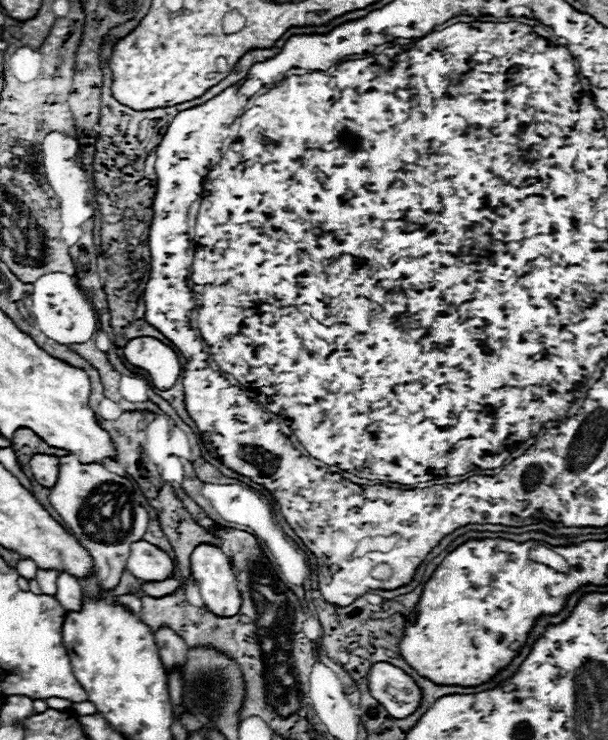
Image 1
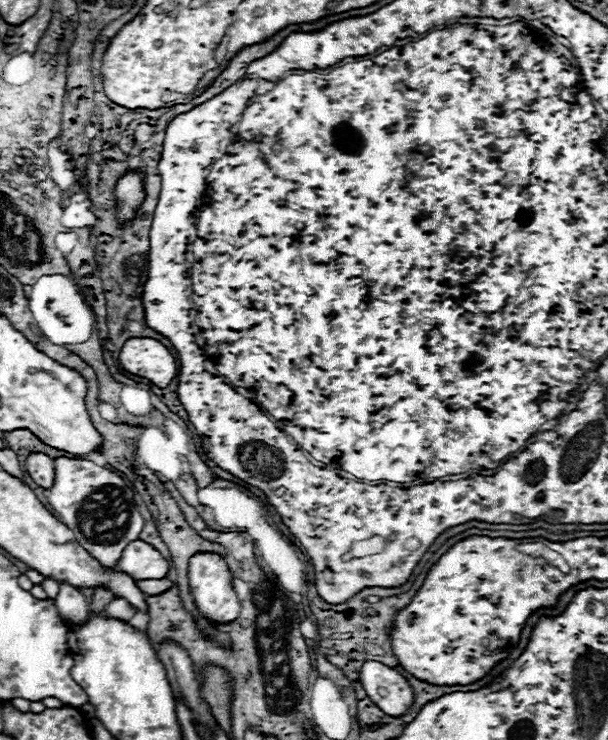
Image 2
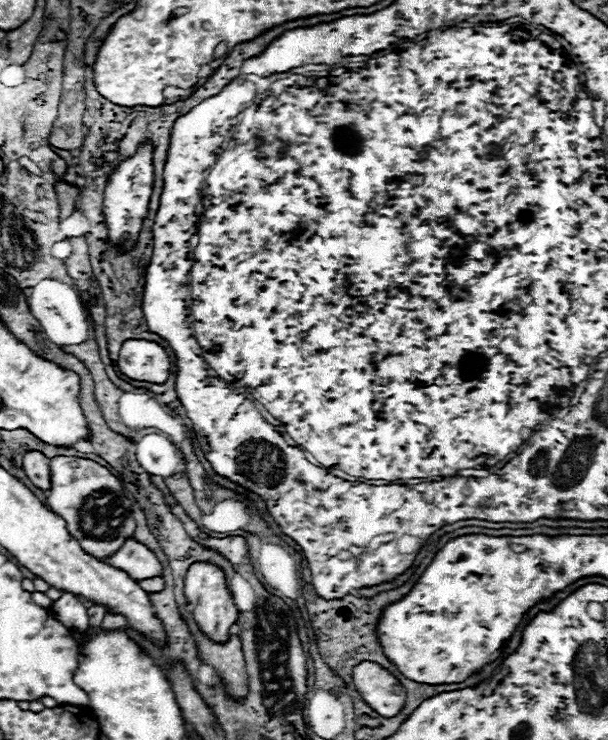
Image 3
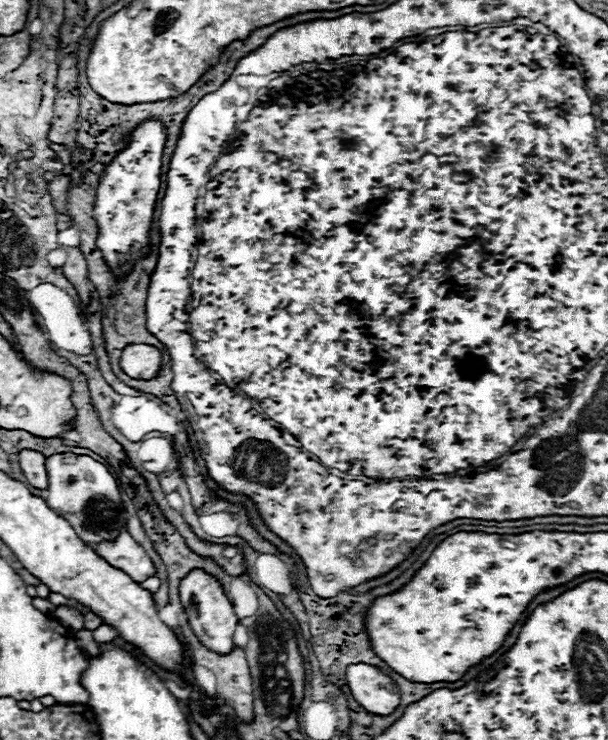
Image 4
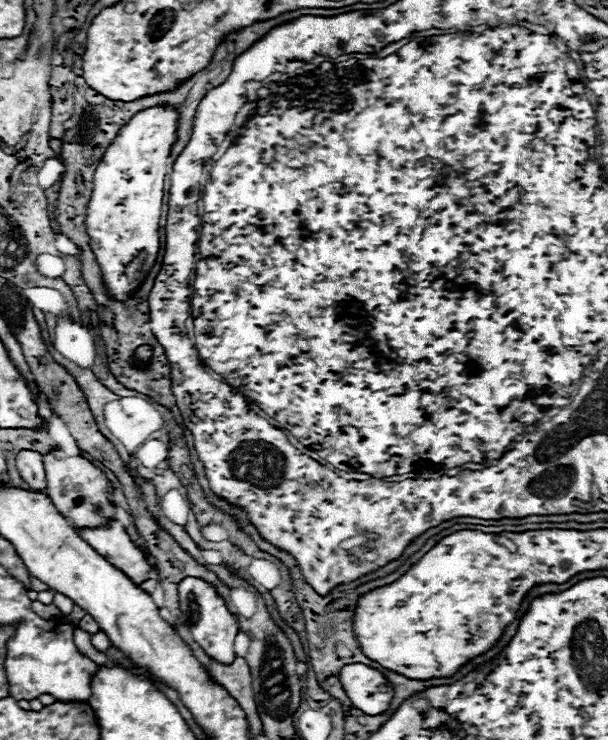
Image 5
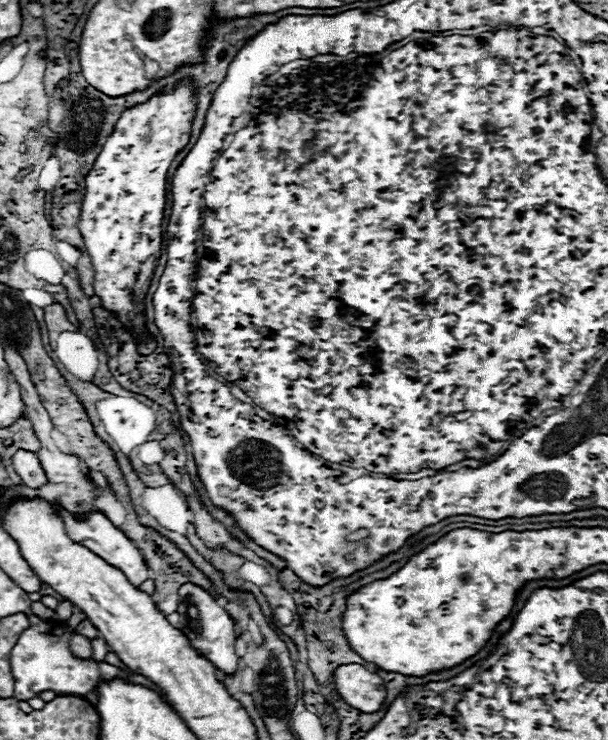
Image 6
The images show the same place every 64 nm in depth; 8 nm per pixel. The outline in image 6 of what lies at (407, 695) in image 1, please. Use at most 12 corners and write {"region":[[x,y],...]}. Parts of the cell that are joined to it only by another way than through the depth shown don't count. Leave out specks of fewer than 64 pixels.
{"region":[[362,664],[334,672],[338,694],[372,714],[386,698],[384,680]]}

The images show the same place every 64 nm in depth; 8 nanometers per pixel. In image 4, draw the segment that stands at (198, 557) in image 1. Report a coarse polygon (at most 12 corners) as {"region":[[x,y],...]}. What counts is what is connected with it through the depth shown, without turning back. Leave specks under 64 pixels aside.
{"region":[[202,568],[180,582],[182,606],[200,642],[232,650],[238,624],[222,584]]}

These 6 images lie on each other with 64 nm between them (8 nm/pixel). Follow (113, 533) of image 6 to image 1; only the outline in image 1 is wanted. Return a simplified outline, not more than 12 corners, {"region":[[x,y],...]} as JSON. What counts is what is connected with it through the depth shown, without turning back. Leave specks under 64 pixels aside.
{"region":[[132,544],[126,568],[144,582],[174,576],[164,550]]}

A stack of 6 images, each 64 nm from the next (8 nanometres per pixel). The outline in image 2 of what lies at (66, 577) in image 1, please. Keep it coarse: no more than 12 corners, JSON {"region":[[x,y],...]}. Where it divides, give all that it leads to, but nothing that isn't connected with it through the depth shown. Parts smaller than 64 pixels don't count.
{"region":[[60,582],[54,598],[66,622],[82,622],[88,616],[84,594]]}

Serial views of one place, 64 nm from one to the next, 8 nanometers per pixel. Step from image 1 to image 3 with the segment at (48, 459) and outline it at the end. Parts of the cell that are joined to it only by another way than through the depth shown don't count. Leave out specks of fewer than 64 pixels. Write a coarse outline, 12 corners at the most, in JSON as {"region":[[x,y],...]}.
{"region":[[26,452],[22,468],[34,486],[50,488],[50,458]]}

